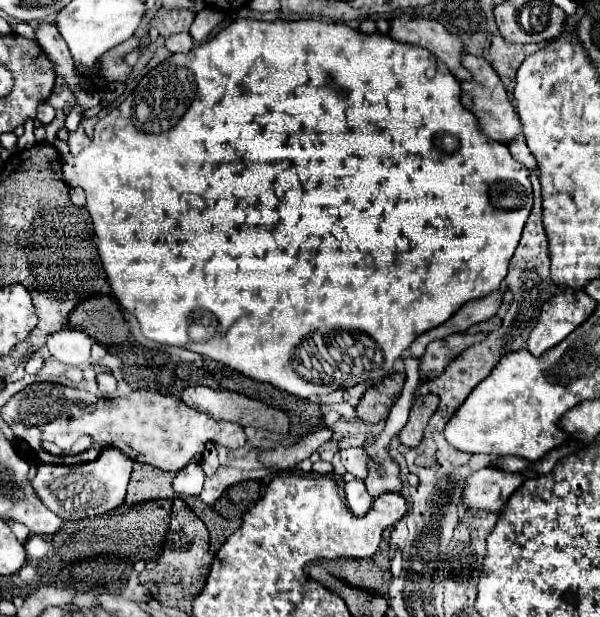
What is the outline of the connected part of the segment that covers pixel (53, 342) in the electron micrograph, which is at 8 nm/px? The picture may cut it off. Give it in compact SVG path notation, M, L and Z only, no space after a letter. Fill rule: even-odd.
M63 328L59 332L53 332L47 338L47 348L49 352L63 364L69 366L81 366L89 360L89 350L91 350L93 340L77 330L77 328Z

